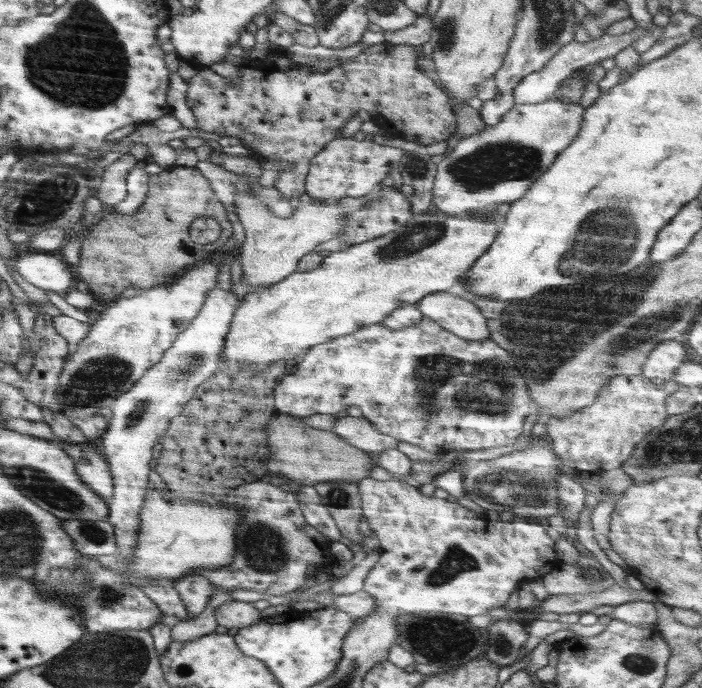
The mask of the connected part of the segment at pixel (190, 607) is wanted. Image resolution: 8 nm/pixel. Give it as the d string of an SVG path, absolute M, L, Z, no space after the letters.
M190 574L190 576L184 576L184 578L174 581L170 585L176 589L186 606L187 619L196 618L208 606L212 588L216 588L216 586L209 582L210 580L205 574Z

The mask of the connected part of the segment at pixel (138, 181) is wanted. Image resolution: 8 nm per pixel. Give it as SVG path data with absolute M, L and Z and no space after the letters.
M142 160L138 161L136 165L130 169L126 183L128 190L126 200L113 206L112 210L120 212L120 214L134 214L134 212L142 206L149 185L149 174L144 170L144 167L146 167L146 162Z

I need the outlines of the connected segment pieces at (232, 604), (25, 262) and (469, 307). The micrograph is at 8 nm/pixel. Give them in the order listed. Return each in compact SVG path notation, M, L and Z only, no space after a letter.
M232 600L226 604L220 604L214 610L215 622L220 626L230 628L244 628L252 626L262 620L264 615L256 609L252 603Z
M51 251L18 255L15 268L24 280L46 291L64 295L74 287L70 265Z
M441 291L426 294L416 306L423 316L463 340L483 342L490 339L488 321L472 301Z

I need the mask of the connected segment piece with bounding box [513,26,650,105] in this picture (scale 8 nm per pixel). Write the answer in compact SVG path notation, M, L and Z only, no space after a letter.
M637 26L634 30L620 35L602 35L596 40L587 41L586 43L574 40L572 42L568 42L568 44L564 44L564 46L562 46L562 48L551 58L548 64L542 68L542 70L528 74L528 76L525 76L520 81L520 84L514 88L514 105L538 104L555 98L555 90L569 74L572 74L574 71L578 70L580 67L586 66L587 64L594 64L594 61L600 62L604 58L613 57L623 48L626 48L626 46L630 46L632 41L634 41L634 39L638 39L640 35L650 35L650 32Z

